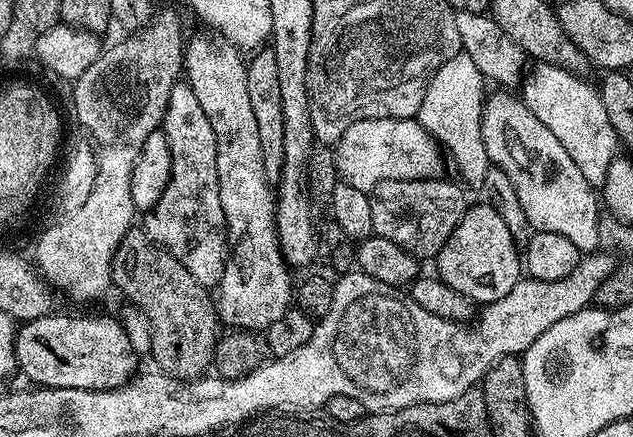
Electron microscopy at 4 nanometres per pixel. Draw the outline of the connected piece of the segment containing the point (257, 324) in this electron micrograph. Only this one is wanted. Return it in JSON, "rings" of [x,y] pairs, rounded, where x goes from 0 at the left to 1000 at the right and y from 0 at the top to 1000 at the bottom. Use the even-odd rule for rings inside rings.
{"rings":[[[322,73],[303,85],[292,98],[291,121],[291,178],[299,188],[303,211],[310,211],[310,229],[316,229],[316,247],[322,247],[322,265],[329,265],[329,284],[335,284],[335,302],[341,302],[341,403],[346,405],[346,453],[351,469],[351,506],[357,522],[360,547],[360,588],[357,611],[351,616],[351,636],[341,657],[341,698],[349,744],[371,755],[400,755],[417,760],[430,741],[430,732],[442,732],[449,714],[461,700],[461,645],[458,654],[458,627],[450,595],[445,593],[445,570],[439,556],[436,531],[436,503],[433,501],[433,465],[436,460],[434,437],[430,421],[422,412],[417,394],[417,348],[411,341],[411,293],[404,293],[404,263],[398,259],[398,236],[392,231],[392,183],[389,181],[389,142],[378,112],[360,92],[336,76]]]}

